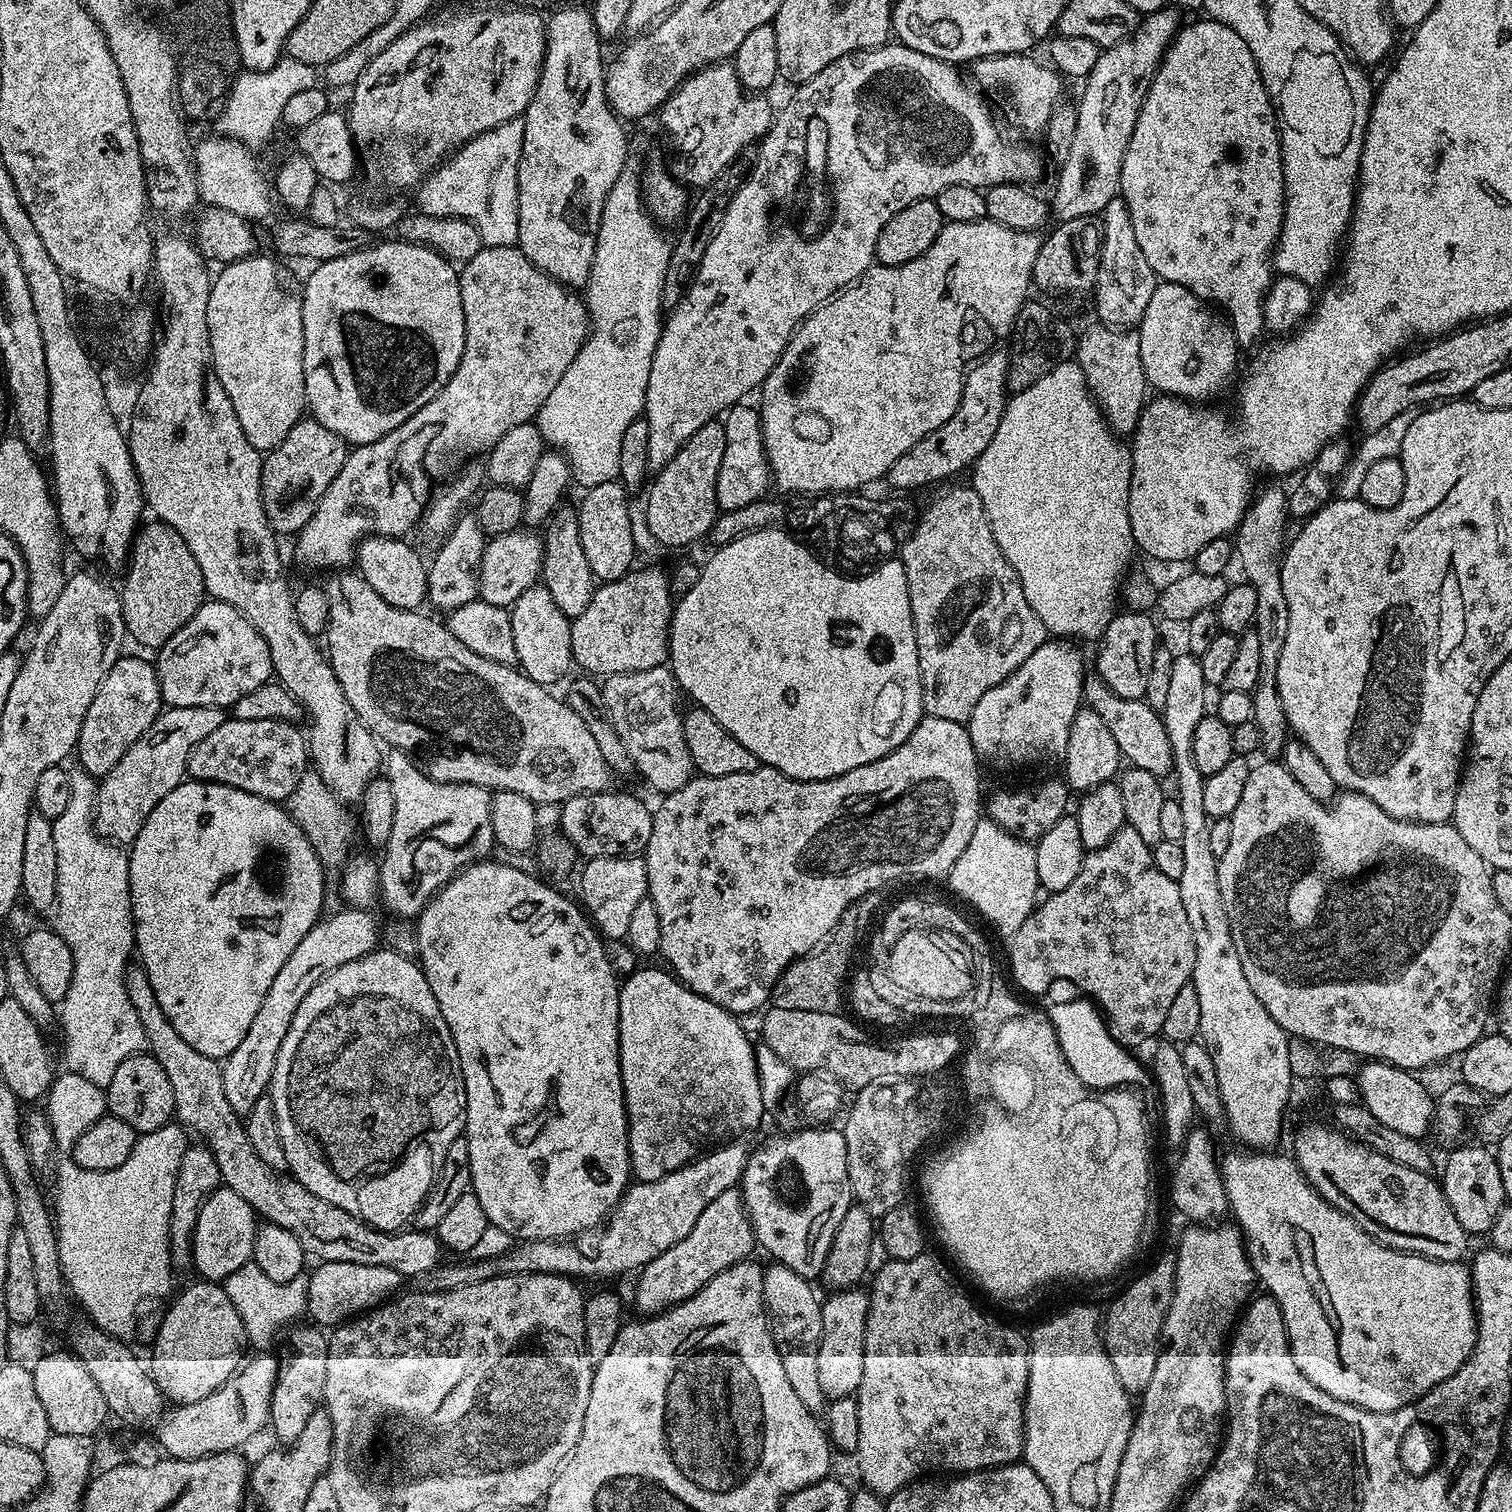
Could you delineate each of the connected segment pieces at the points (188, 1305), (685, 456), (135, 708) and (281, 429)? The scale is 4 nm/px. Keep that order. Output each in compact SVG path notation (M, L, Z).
M199 1282L200 1284L192 1284L180 1297L177 1295L171 1301L172 1305L168 1308L168 1313L162 1316L160 1320L160 1329L156 1335L152 1348L152 1364L150 1360L150 1371L152 1373L152 1381L158 1386L158 1390L163 1394L165 1401L171 1402L173 1405L189 1404L190 1402L202 1402L202 1398L206 1398L206 1394L214 1394L220 1387L224 1385L230 1377L235 1376L241 1367L240 1351L246 1348L244 1339L244 1327L242 1326L242 1318L238 1318L238 1310L234 1310L234 1302L230 1302L230 1298L224 1293L223 1287L216 1282Z
M719 419L706 422L702 430L684 443L666 462L661 472L655 473L652 489L648 492L648 505L644 508L644 524L660 544L680 548L709 535L716 520L716 483L718 466L722 466L722 453L726 450L726 430Z
M121 655L116 665L102 678L102 686L98 686L98 694L94 694L94 702L90 702L90 710L86 710L86 718L82 722L82 730L78 734L74 753L79 767L91 776L103 778L118 766L122 754L160 716L162 701L160 687L156 677L156 669L151 663L139 660L136 656Z
M253 254L244 260L223 265L220 273L215 273L210 290L210 306L206 306L206 322L210 330L212 347L212 368L216 371L234 414L242 425L242 434L250 438L262 454L278 447L282 438L302 419L306 412L304 398L304 323L302 306L304 293L301 281L279 259Z

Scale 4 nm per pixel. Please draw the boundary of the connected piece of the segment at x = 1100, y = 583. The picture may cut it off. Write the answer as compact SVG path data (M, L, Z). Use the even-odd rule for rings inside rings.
M1061 359L1060 363L1050 371L1042 374L1042 378L1038 378L1038 382L1026 386L1026 390L1011 393L1007 397L1002 422L998 422L998 430L994 430L994 438L990 438L990 446L986 446L986 450L976 459L970 475L972 475L970 487L976 491L978 498L982 498L982 506L986 510L990 530L994 530L994 542L998 542L1002 554L1006 554L1006 562L1010 562L1010 566L1014 566L1014 574L1018 574L1018 582L1022 582L1022 594L1026 594L1026 602L1030 602L1030 610L1034 610L1034 614L1038 614L1038 618L1042 618L1045 633L1056 638L1099 641L1100 635L1104 633L1106 626L1110 626L1112 617L1117 611L1118 597L1122 592L1122 581L1129 571L1128 563L1132 560L1132 552L1134 553L1134 541L1130 530L1130 510L1128 509L1132 454L1129 445L1117 436L1104 421L1104 413L1101 412L1100 405L1092 397L1086 376L1082 374L1082 366L1076 363L1075 359Z

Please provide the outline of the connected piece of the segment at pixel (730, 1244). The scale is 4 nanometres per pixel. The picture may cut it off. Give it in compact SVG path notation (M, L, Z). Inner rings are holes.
M739 1187L722 1190L722 1194L718 1194L718 1198L714 1198L714 1202L710 1202L710 1206L706 1206L706 1210L698 1214L698 1222L694 1222L694 1230L690 1230L690 1234L686 1234L682 1242L674 1242L670 1250L658 1254L658 1258L654 1258L639 1269L635 1277L637 1278L636 1308L640 1311L637 1313L655 1316L658 1312L664 1312L667 1308L673 1308L675 1304L689 1300L691 1296L698 1294L698 1290L702 1290L702 1286L706 1286L706 1282L710 1282L710 1278L722 1274L722 1270L730 1266L741 1264L743 1260L749 1259L753 1255L752 1248L756 1247L756 1236L752 1233L752 1224L748 1220L748 1211L744 1208L744 1198L740 1195Z

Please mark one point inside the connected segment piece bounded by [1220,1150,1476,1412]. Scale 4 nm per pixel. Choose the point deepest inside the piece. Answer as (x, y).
(1373, 1326)

